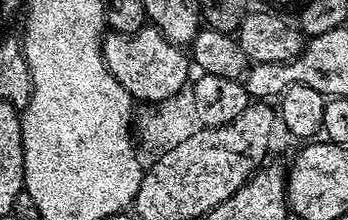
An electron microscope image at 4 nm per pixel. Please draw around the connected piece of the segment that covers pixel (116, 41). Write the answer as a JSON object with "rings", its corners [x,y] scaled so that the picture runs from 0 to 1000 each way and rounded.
{"rings":[[[437,123],[385,150],[305,145],[290,195],[290,245],[319,341],[330,341],[330,359],[353,377],[374,441],[397,464],[454,468],[491,455],[549,368],[549,277],[534,227],[523,209],[494,205],[454,132]]]}

